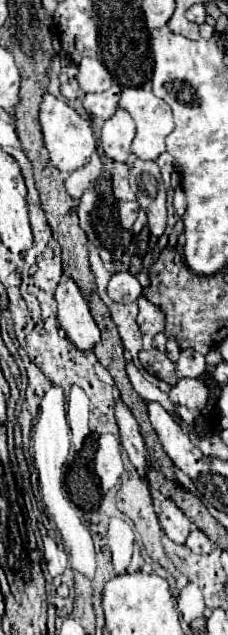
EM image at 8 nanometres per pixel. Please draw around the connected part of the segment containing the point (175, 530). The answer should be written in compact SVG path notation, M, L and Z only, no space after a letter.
M165 499L159 505L159 523L165 535L175 543L185 543L187 535L191 533L191 521L171 499Z

